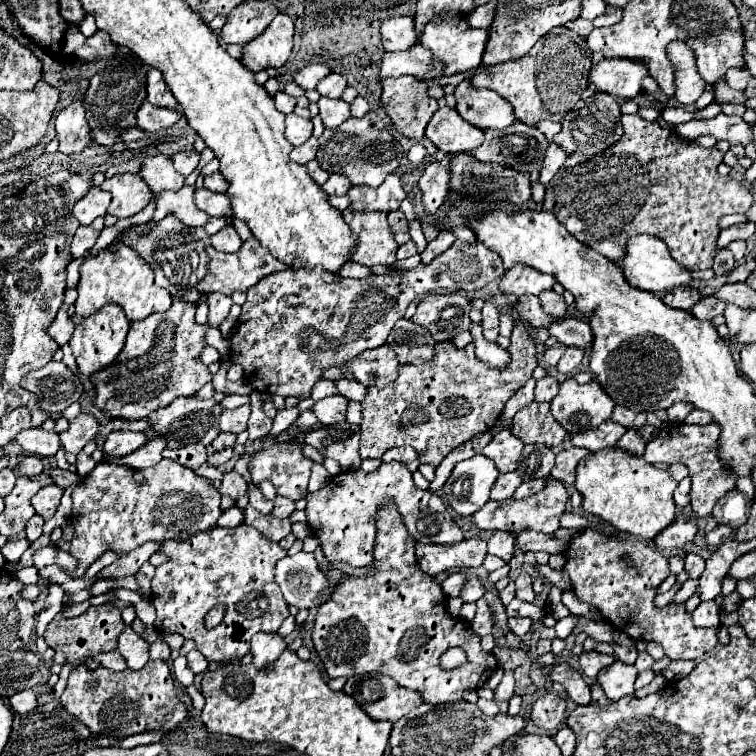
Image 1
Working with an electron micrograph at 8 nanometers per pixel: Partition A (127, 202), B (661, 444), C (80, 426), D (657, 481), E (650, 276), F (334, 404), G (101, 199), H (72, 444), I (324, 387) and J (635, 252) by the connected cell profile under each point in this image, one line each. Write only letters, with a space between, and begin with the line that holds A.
A
B
C H
D
E J
F
G
I

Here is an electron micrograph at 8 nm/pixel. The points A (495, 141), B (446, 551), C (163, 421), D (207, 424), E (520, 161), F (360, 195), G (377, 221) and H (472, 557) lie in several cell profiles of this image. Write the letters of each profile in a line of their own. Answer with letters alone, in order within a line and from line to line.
A E
B H
C D
F
G

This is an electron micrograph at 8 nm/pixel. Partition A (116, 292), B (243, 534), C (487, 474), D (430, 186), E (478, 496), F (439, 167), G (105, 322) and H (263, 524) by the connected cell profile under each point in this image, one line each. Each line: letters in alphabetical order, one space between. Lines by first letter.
A
B
C E
D F
G
H

